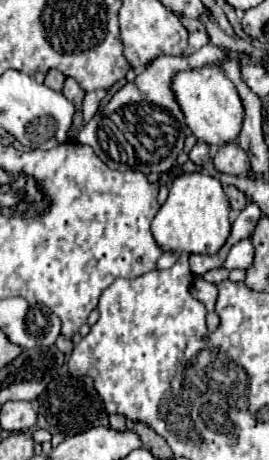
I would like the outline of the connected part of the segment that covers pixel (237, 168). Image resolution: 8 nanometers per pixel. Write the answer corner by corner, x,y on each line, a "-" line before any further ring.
230,142
216,152
214,166
218,172
240,176
250,170
250,160
248,160
246,152
236,142

